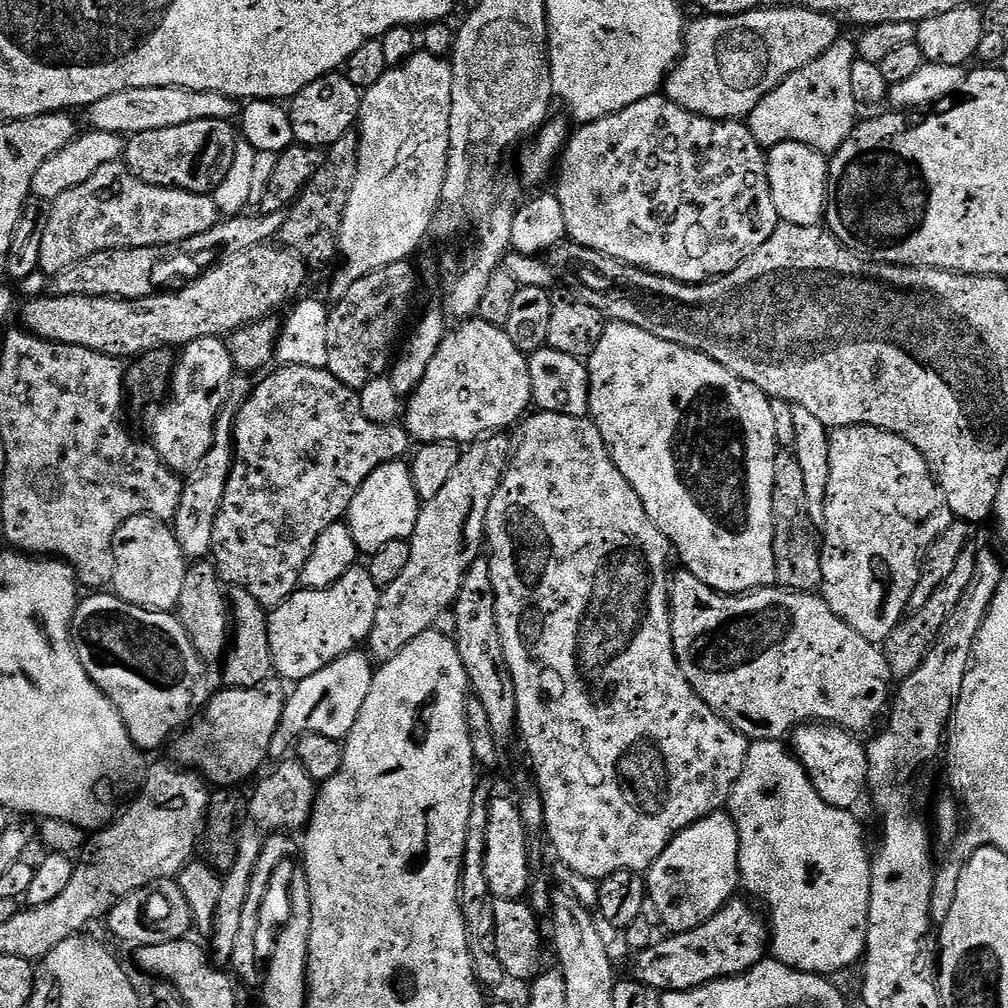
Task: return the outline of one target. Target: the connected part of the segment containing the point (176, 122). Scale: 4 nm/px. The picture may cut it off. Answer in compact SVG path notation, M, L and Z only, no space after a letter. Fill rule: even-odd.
M189 88L118 90L118 94L106 94L106 98L98 98L98 102L89 104L86 109L87 127L91 131L123 134L125 137L137 136L146 130L166 130L170 126L182 126L186 122L231 121L237 112L238 104L233 97L218 92L190 90Z

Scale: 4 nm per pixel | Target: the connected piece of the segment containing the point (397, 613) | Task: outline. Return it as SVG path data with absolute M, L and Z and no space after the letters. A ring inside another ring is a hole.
M489 434L473 440L460 453L458 467L435 498L423 501L414 534L410 537L410 558L402 574L382 588L374 626L366 651L377 665L394 658L418 634L433 631L444 611L455 605L464 575L481 555L486 544L484 523L490 502L508 469L510 444L504 434Z

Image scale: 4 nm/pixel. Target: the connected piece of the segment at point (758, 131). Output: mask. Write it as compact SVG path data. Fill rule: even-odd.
M838 39L830 50L766 94L746 120L760 147L769 150L780 143L804 143L823 154L837 152L858 123L852 113L858 105L850 90L850 66L857 56L853 41Z

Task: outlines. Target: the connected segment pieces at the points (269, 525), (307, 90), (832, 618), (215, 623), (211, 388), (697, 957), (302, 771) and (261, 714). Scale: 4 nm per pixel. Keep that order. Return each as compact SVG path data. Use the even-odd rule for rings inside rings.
M287 365L278 368L277 372L267 373L269 376L236 412L234 459L226 494L222 494L222 506L214 522L211 555L213 561L221 565L229 563L230 571L240 571L246 579L252 580L247 581L246 587L265 606L286 602L286 598L301 587L300 575L320 535L331 524L341 523L347 517L354 494L358 494L362 482L366 482L378 466L391 460L404 460L414 444L408 429L399 423L370 422L370 418L362 414L359 391L334 378L327 367Z
M343 71L328 72L322 78L310 82L297 96L291 97L287 105L290 114L290 126L294 126L294 138L297 144L308 148L327 150L342 134L353 131L360 119L361 89L344 76Z
M680 570L677 576L675 573L674 580L675 583L670 588L670 603L672 605L672 644L676 650L676 661L680 663L680 668L692 689L717 712L721 720L728 721L740 735L748 737L749 741L783 741L785 737L796 731L798 722L809 719L808 712L804 708L818 703L820 696L824 700L830 699L835 694L836 688L840 688L840 717L838 717L840 727L856 734L864 734L864 731L875 722L876 716L885 715L890 704L890 697L894 692L894 677L888 659L884 657L883 651L877 645L867 641L862 634L856 633L838 614L830 610L830 606L820 594L794 592L779 586L756 588L752 592L735 594L716 592L710 586L706 586L706 582L702 582L693 572L687 570Z
M196 562L189 567L182 582L182 594L178 598L175 611L182 626L194 642L194 650L204 659L205 664L223 661L230 647L230 600L226 588L220 585L220 576L216 573L217 565L212 562Z
M219 336L198 338L194 342L183 345L181 352L184 353L178 356L171 374L172 401L165 408L160 408L153 414L150 443L156 449L157 454L164 459L166 466L170 466L175 472L187 474L194 466L198 466L198 462L202 462L202 458L206 458L206 450L210 450L214 429L216 429L216 419L220 417L220 411L229 403L228 395L232 392L232 375L237 375L238 369L232 360L227 343Z
M733 898L704 924L688 932L657 939L648 949L635 953L635 979L657 993L685 992L718 980L722 976L739 976L765 959L770 948L770 928L748 909L747 899Z
M299 762L293 764L280 764L256 789L252 792L252 800L247 801L246 816L256 828L243 833L238 841L236 861L223 873L222 896L218 900L215 917L214 935L211 937L212 948L216 951L215 959L220 962L231 961L234 954L234 942L238 939L238 926L242 922L242 906L246 902L246 894L250 890L250 878L260 861L260 853L264 850L267 834L284 834L288 828L303 829L312 819L312 810L316 807L318 795L317 781L313 780L307 768ZM216 936L216 937L215 937ZM220 959L220 960L218 960Z
M269 678L259 688L225 687L223 691L217 691L199 719L171 741L171 759L203 774L213 785L236 786L239 780L254 775L264 759L269 759L272 739L282 722L286 684L279 678Z

